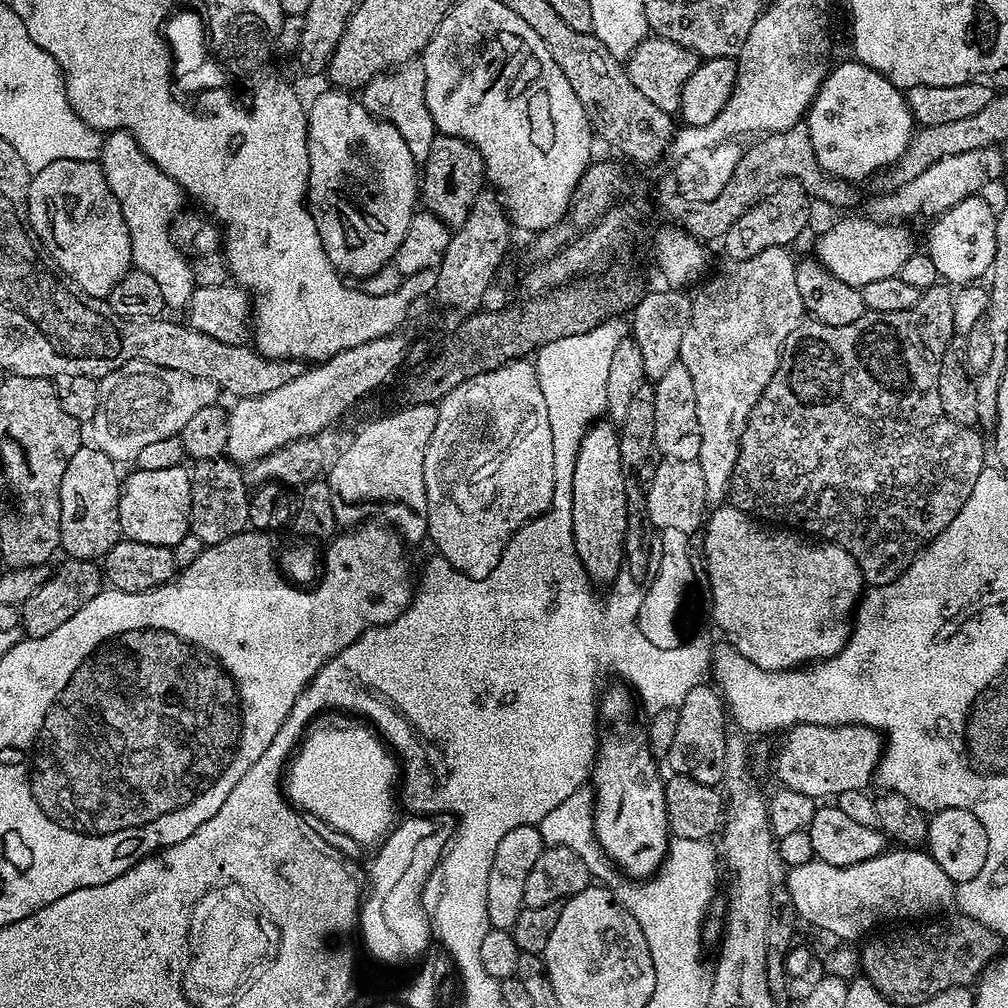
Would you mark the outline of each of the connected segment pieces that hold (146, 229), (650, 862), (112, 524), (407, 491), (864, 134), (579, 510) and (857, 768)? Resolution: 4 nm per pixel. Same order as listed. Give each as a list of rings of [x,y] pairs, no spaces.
[[[110,132],[103,137],[98,157],[100,169],[104,172],[110,194],[118,198],[122,206],[122,218],[130,230],[132,262],[137,272],[150,274],[162,290],[165,309],[187,309],[192,290],[196,287],[192,277],[189,257],[174,246],[170,226],[172,219],[185,207],[186,197],[166,173],[158,170],[138,146],[129,132]]]
[[[608,736],[599,741],[596,762],[592,766],[590,788],[594,793],[594,830],[602,850],[609,860],[628,878],[647,878],[654,876],[668,854],[670,829],[666,794],[664,793],[665,777],[660,776],[657,757],[652,755],[643,739],[631,740],[628,736]]]
[[[81,446],[78,454],[70,458],[66,474],[62,474],[62,514],[60,515],[60,548],[68,551],[67,555],[74,560],[99,561],[115,544],[122,539],[118,502],[120,501],[121,473],[116,473],[117,461],[94,446]]]
[[[435,404],[400,406],[397,412],[370,421],[345,446],[344,453],[333,464],[331,461],[326,479],[330,486],[330,502],[334,502],[337,525],[356,526],[369,518],[385,516],[389,520],[387,523],[409,545],[427,537],[424,451],[438,422],[436,409]]]
[[[848,58],[845,64],[840,64],[837,68],[835,65],[820,83],[820,89],[806,113],[806,127],[814,158],[824,175],[834,180],[857,182],[856,180],[866,179],[875,168],[884,170],[896,163],[912,141],[914,121],[905,93],[901,89],[894,87],[882,74],[878,74],[878,70],[855,58]]]
[[[596,422],[582,438],[574,465],[574,546],[586,574],[593,585],[611,585],[616,575],[625,567],[624,545],[628,532],[628,484],[624,481],[626,469],[622,462],[622,453],[618,450],[620,437],[617,425],[611,422]]]
[[[797,724],[787,732],[774,760],[776,774],[787,791],[822,800],[846,790],[866,790],[873,781],[884,745],[874,728],[859,724]]]

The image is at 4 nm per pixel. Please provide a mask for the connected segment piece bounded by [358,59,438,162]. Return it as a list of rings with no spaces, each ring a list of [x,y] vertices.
[[[419,59],[407,60],[404,64],[387,72],[381,72],[369,84],[364,85],[358,99],[367,112],[387,120],[406,138],[410,146],[410,154],[414,154],[417,162],[422,162],[430,154],[430,142],[438,135],[434,126],[434,118],[430,118],[430,110],[426,106],[426,70]]]

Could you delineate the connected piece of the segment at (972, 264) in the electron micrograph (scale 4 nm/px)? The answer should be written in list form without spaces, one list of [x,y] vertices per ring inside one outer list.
[[[979,195],[968,196],[958,202],[953,208],[948,208],[931,221],[932,229],[928,232],[928,240],[932,243],[930,255],[937,267],[937,274],[941,281],[952,286],[968,286],[980,277],[985,277],[989,266],[992,265],[994,250],[996,249],[996,212]]]

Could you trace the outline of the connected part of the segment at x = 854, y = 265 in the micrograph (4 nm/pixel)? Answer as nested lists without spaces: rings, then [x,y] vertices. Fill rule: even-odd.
[[[852,216],[849,220],[840,220],[833,228],[828,228],[816,240],[815,259],[820,264],[834,274],[834,278],[842,278],[842,282],[846,282],[850,286],[862,289],[866,286],[866,282],[879,282],[881,278],[890,278],[898,276],[902,270],[903,263],[914,253],[912,240],[908,237],[904,226],[897,226],[892,222],[877,222],[871,218],[863,218]]]

